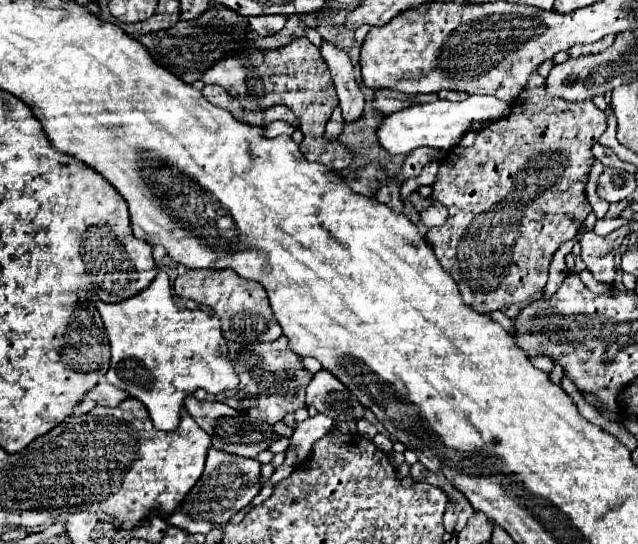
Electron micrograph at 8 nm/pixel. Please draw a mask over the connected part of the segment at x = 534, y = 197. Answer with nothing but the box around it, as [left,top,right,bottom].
[426,72,606,314]

